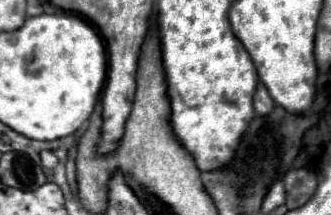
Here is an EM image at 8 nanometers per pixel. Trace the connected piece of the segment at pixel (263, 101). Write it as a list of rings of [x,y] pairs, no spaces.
[[[258,82],[256,94],[254,94],[254,110],[256,110],[256,114],[266,114],[266,112],[270,112],[270,108],[274,108],[274,102],[272,102],[266,86],[262,82]]]

